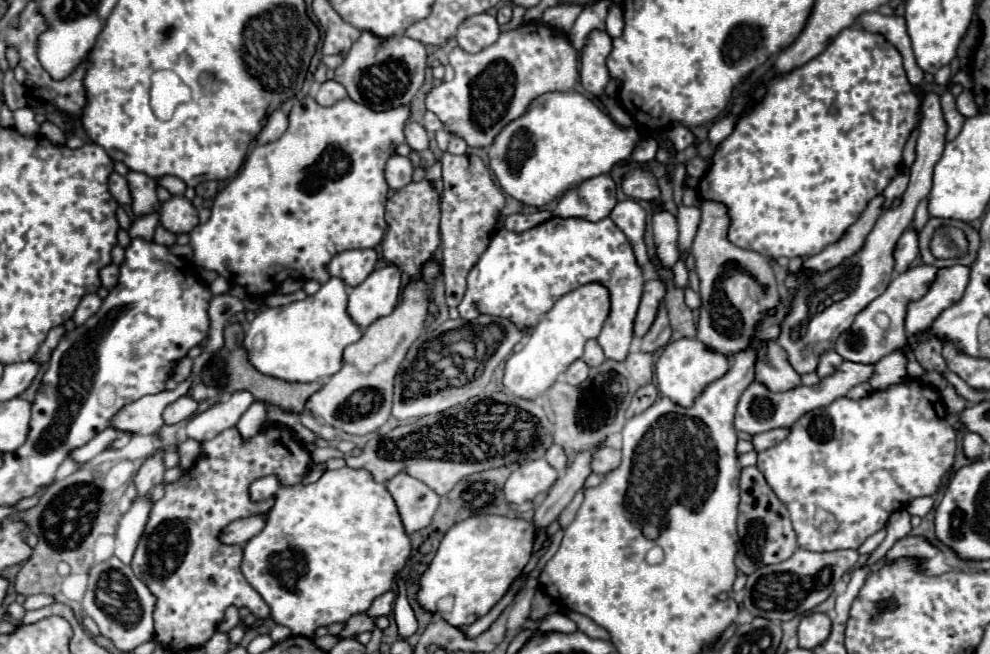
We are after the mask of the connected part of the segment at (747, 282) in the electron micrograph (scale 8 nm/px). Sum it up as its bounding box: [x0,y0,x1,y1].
[692,201,780,355]

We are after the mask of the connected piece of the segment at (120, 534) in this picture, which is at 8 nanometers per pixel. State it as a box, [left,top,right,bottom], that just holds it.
[114,497,152,565]

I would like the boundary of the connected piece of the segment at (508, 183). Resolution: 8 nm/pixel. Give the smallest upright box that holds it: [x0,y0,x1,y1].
[490,91,638,207]

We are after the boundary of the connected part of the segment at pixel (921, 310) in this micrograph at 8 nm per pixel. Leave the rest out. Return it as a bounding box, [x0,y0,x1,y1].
[906,265,970,333]

